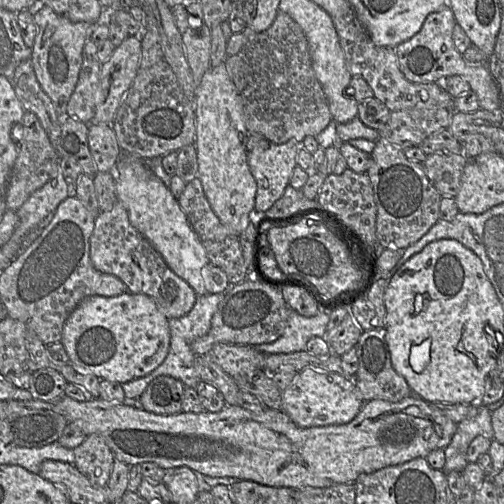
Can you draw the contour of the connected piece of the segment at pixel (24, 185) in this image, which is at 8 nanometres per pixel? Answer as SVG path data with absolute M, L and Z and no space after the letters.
M25 111L22 119L23 135L17 146L15 160L6 191L7 210L17 211L31 196L52 178L52 170L59 166L59 156L38 117Z

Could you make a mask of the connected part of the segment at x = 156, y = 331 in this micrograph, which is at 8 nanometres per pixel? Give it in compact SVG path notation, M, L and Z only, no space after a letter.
M127 293L117 297L91 296L84 299L66 320L61 343L70 363L76 368L92 373L100 380L124 384L156 370L169 353L170 340L169 319L159 311L154 300L145 294Z

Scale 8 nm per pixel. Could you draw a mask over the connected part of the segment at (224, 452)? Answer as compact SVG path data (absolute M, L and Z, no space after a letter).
M416 395L399 402L379 399L366 401L356 417L347 424L310 428L297 426L285 412L271 408L251 412L240 406L226 405L217 413L205 411L157 415L130 401L117 404L97 398L79 402L67 396L55 401L54 405L55 410L62 414L68 423L79 425L87 437L92 434L100 435L114 457L130 467L146 462L155 463L165 470L188 467L203 476L237 478L264 486L291 489L326 488L354 483L363 473L403 464L418 457L425 458L435 449L444 450L457 430L455 422Z

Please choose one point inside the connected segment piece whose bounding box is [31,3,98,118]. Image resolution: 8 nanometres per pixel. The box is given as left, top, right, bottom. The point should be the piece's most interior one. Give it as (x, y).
(57, 54)

